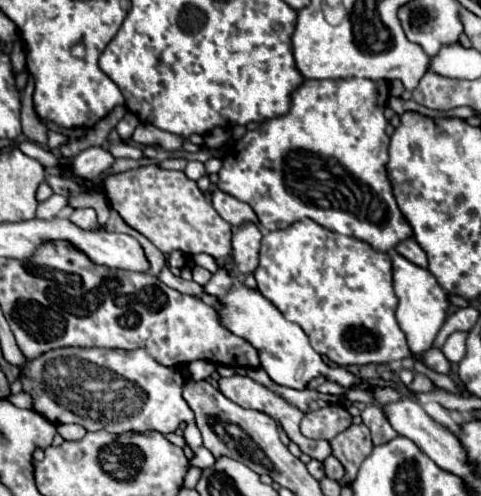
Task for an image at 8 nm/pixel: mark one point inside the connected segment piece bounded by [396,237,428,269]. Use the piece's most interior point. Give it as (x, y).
(410, 249)

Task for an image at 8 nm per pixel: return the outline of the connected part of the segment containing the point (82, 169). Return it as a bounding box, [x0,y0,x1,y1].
[68,147,114,181]

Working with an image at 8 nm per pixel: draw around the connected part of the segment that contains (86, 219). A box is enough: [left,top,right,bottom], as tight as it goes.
[70,207,96,229]

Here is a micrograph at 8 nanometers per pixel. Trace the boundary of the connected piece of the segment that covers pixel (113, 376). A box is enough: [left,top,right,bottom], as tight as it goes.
[18,347,216,469]

